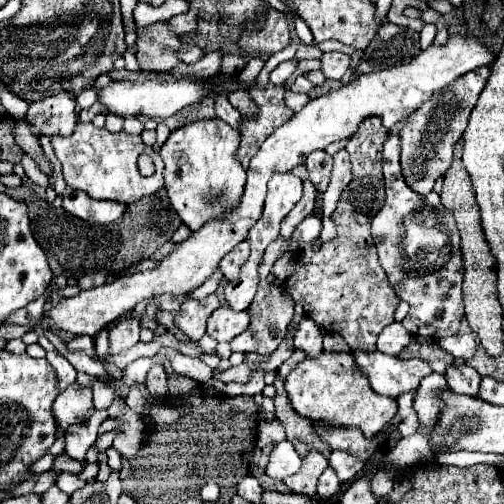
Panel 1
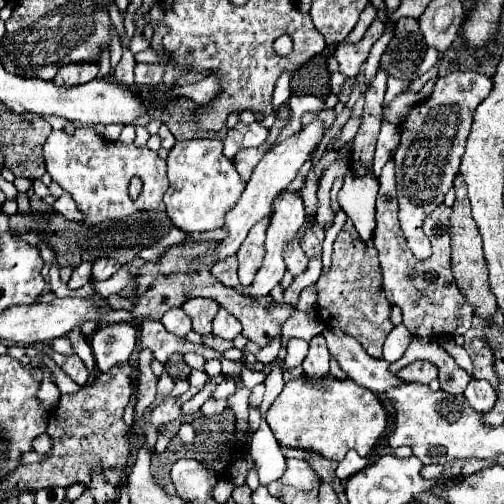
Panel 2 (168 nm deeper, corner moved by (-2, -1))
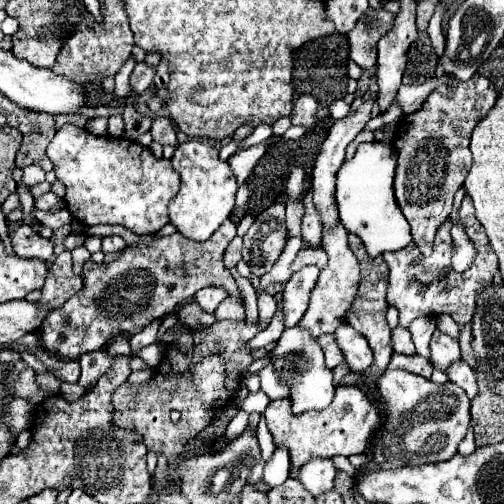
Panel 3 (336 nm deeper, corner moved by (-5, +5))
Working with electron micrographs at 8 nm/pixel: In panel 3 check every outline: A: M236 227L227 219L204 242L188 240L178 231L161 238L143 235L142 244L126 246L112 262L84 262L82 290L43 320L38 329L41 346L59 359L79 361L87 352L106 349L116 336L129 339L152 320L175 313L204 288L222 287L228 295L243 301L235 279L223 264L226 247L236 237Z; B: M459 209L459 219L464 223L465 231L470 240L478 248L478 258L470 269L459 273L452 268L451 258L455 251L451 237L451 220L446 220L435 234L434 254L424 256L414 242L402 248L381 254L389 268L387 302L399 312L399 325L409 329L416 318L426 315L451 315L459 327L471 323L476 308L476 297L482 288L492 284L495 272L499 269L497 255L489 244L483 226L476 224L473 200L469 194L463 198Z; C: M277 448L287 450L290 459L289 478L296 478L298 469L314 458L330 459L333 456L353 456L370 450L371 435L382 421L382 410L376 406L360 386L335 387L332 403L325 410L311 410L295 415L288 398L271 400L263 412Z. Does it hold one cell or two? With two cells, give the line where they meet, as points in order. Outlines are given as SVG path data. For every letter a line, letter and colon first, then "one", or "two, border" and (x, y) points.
A: one
B: one
C: one

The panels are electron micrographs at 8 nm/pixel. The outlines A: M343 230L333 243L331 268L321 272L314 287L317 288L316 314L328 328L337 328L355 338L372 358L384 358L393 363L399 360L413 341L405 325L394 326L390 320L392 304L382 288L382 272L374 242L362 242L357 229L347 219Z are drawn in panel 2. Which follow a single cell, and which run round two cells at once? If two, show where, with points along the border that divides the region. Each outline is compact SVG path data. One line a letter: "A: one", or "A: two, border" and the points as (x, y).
A: two, border (394, 326), (384, 339), (381, 349), (382, 356)

